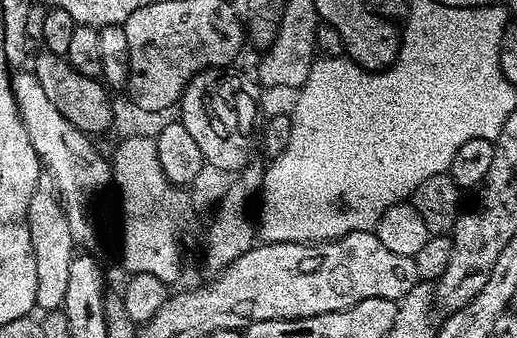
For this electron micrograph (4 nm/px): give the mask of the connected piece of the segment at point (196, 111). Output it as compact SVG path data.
M206 68L204 72L193 77L179 101L179 122L187 126L191 138L195 138L195 143L199 145L210 169L218 168L221 172L236 174L251 159L249 139L252 136L254 139L255 125L258 123L257 100L253 95L256 94L258 85L253 85L247 77L240 76L237 72L229 71L233 70Z

